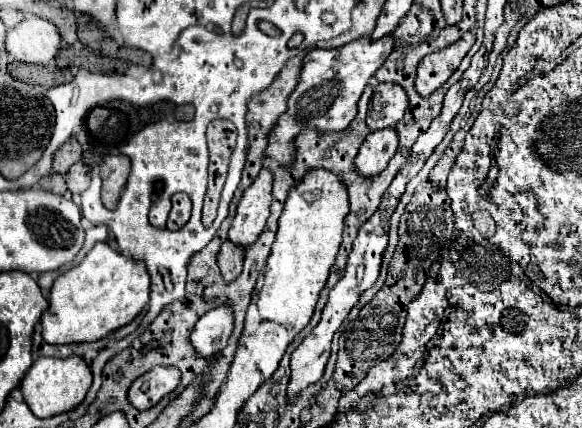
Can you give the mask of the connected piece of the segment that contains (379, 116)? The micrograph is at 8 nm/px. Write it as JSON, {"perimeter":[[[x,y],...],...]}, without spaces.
{"perimeter":[[[393,82],[377,84],[373,100],[375,100],[375,104],[367,116],[367,124],[371,130],[395,126],[403,118],[403,114],[407,112],[407,106],[409,106],[409,98],[407,98],[403,86],[393,84]]]}

